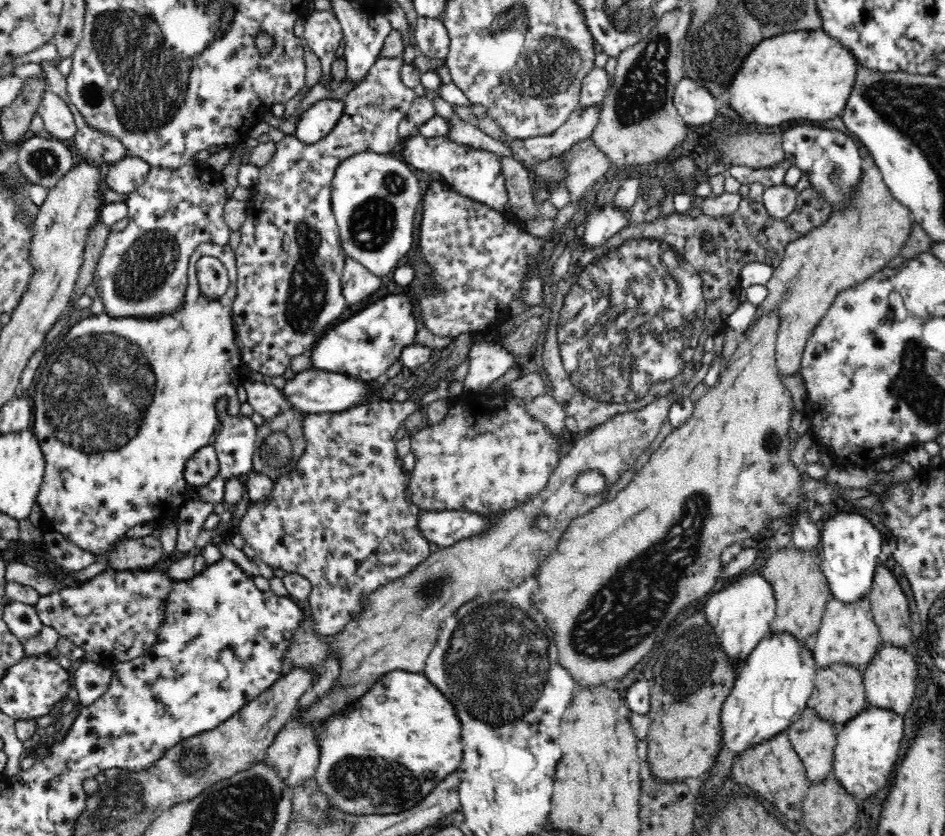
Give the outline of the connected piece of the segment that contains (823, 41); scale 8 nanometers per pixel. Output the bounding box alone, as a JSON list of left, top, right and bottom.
[728,29,858,126]

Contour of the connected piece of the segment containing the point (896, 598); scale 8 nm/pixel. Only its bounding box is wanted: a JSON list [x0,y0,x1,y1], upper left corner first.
[866,562,913,648]

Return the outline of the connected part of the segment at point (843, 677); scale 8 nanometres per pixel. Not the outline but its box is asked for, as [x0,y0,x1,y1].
[809,663,868,732]

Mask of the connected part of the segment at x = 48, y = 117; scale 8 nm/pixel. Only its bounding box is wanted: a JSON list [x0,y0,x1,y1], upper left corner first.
[37,92,77,143]

